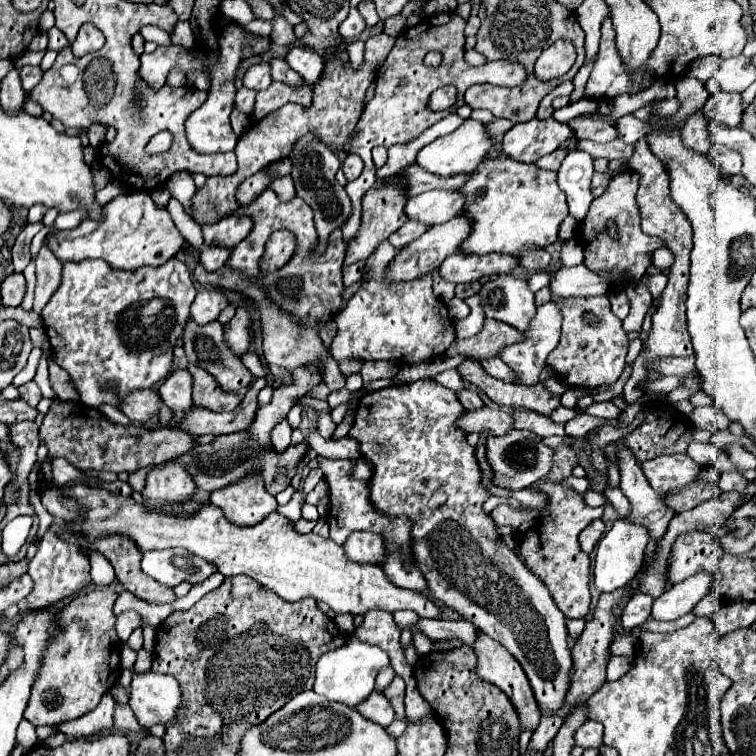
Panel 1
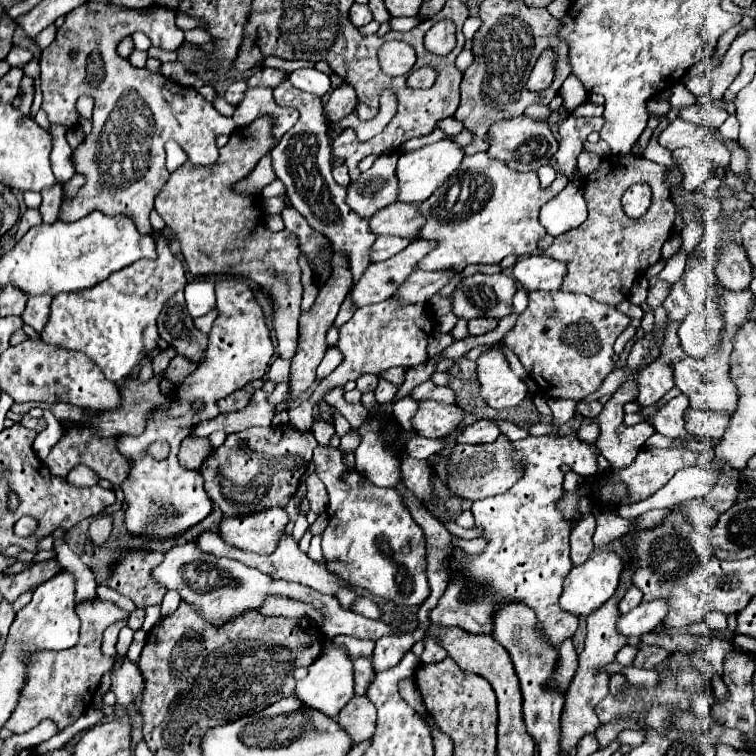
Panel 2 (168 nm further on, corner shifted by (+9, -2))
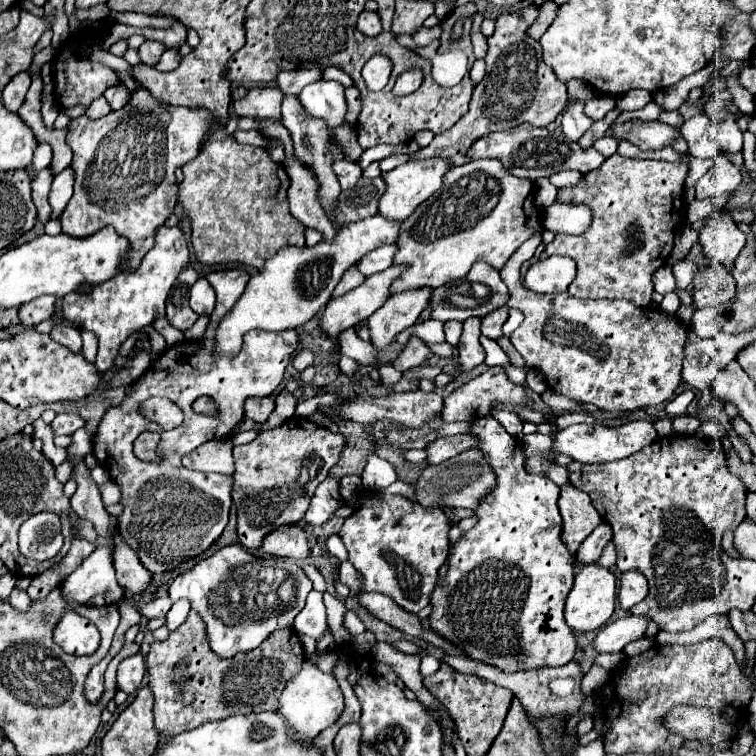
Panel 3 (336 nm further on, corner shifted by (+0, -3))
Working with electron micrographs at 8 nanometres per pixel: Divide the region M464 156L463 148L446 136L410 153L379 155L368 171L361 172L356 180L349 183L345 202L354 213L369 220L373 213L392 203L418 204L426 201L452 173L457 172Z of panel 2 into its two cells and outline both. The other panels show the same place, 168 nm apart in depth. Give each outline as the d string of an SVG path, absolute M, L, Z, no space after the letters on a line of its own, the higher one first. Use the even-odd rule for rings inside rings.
M446 136L421 149L400 154L396 164L396 178L398 180L396 202L418 204L426 201L452 173L457 172L464 156L463 148Z
M400 153L377 156L368 171L349 183L345 202L356 213L369 220L373 213L396 202L398 180L396 164Z

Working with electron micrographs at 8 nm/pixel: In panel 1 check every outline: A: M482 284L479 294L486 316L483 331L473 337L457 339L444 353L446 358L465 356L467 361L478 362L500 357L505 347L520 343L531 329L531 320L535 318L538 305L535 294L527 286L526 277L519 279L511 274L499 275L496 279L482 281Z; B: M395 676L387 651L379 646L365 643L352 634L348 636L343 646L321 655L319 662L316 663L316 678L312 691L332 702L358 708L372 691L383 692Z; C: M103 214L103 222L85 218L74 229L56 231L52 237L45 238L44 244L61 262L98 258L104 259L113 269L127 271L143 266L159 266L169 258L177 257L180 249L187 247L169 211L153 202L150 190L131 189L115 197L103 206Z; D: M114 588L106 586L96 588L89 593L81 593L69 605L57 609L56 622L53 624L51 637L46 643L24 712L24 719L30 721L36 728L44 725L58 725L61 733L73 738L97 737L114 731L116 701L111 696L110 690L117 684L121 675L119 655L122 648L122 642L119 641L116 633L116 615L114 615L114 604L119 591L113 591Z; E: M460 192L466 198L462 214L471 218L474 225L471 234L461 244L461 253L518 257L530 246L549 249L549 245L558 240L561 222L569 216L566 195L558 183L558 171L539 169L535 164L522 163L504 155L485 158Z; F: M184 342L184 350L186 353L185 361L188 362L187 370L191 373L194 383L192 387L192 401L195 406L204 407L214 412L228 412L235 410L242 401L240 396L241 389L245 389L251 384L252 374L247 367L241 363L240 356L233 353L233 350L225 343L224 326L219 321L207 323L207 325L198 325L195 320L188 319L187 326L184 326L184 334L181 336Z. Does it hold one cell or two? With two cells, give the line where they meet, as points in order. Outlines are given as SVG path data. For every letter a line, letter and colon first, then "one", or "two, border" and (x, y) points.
A: two, border (486, 318), (494, 318), (506, 322), (524, 335)
B: two, border (391, 668), (385, 667), (376, 675), (373, 685), (374, 689)
C: one
D: two, border (109, 692), (86, 713), (72, 720), (57, 724)
E: one
F: two, border (188, 364), (194, 364), (206, 370), (225, 391), (239, 393)

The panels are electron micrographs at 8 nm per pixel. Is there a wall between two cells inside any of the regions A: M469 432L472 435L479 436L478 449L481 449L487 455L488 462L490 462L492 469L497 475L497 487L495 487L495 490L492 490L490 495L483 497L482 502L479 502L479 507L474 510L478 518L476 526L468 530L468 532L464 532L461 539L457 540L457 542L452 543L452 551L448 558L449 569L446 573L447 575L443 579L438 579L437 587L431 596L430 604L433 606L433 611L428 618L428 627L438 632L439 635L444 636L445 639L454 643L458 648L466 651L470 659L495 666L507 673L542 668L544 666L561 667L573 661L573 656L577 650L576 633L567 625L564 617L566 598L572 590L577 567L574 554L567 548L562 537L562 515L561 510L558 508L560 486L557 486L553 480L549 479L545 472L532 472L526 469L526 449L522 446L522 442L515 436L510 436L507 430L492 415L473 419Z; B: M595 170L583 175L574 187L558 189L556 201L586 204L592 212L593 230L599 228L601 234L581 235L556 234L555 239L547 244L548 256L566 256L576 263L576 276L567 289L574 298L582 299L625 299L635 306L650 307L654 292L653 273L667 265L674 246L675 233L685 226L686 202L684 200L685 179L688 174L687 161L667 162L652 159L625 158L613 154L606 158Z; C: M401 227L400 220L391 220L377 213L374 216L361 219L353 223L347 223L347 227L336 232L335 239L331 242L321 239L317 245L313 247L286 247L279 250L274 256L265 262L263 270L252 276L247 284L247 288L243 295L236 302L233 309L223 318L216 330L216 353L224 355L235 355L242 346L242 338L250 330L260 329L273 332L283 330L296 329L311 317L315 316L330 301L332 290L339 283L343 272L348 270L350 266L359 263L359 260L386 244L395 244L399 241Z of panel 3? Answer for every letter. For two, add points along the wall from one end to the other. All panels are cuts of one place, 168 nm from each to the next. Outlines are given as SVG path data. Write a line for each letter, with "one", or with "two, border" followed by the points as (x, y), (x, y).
A: one
B: one
C: one

